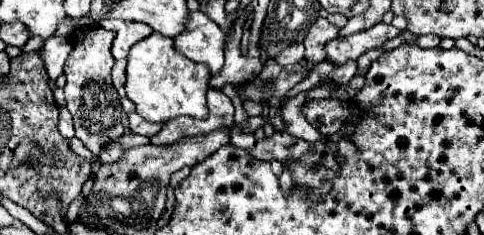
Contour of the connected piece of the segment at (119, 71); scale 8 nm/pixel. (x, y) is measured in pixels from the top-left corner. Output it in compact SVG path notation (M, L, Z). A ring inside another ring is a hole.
M115 61L113 65L113 85L121 97L125 95L125 65L125 61Z

